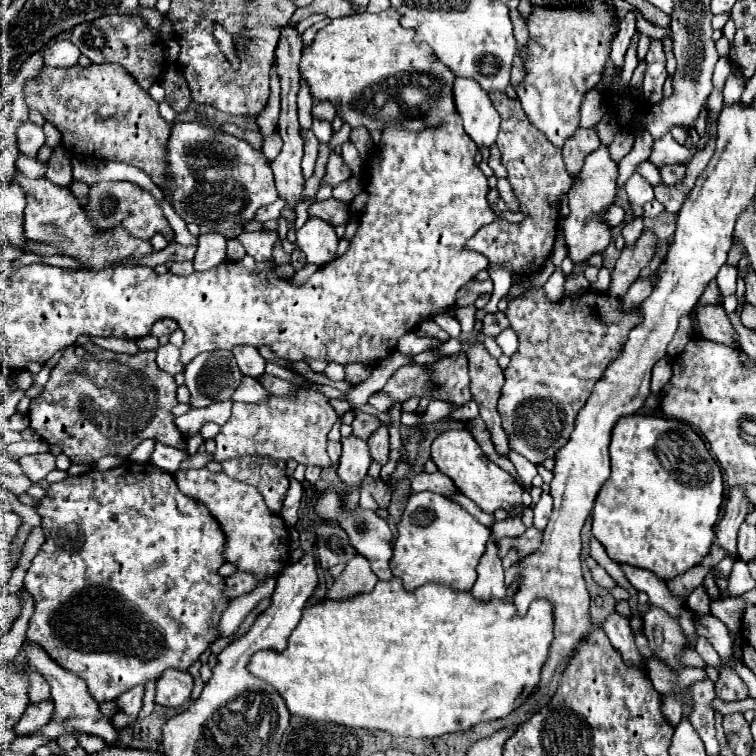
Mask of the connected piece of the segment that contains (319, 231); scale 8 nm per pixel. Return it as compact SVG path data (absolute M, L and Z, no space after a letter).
M310 218L298 232L296 232L296 246L306 254L308 262L312 264L328 264L334 258L336 246L340 238L334 232L334 226L326 224L320 218Z

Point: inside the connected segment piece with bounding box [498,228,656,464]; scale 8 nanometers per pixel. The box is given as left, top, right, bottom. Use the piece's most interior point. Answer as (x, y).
(563, 348)

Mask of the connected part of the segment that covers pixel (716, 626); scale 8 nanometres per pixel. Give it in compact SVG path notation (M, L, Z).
M708 614L708 616L698 616L696 632L698 632L698 636L704 636L704 638L714 646L714 650L720 654L722 666L730 666L734 640L732 640L726 624L720 622L718 618L714 618L712 614Z

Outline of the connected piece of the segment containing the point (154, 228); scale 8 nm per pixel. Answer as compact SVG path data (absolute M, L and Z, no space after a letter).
M100 182L90 186L88 200L84 204L86 216L92 220L92 226L96 230L116 230L116 228L126 228L126 232L134 238L140 240L150 240L154 234L162 234L168 242L172 240L172 228L168 220L164 218L162 206L156 202L156 198L142 190L140 186L132 182Z

